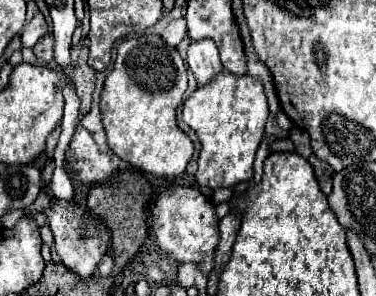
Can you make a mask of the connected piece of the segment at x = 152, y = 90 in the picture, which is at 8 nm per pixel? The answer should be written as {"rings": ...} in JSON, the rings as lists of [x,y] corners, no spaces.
{"rings":[[[158,35],[130,37],[118,45],[116,61],[104,81],[100,99],[102,123],[112,153],[128,165],[156,177],[176,177],[184,173],[194,155],[190,137],[176,123],[176,109],[188,85],[186,77],[184,59]]]}

